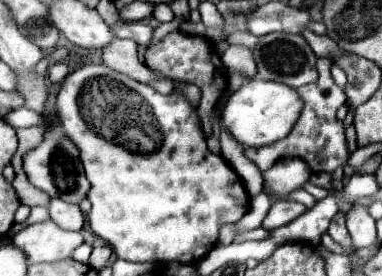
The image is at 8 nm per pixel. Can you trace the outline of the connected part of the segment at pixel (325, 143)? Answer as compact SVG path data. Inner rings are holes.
M317 59L317 71L319 71L319 79L311 85L303 85L297 89L297 93L301 95L303 101L303 113L299 115L295 127L291 129L291 133L271 145L259 147L259 149L245 149L247 159L251 159L259 171L269 169L277 159L281 157L301 157L313 171L325 171L325 173L333 173L337 167L347 165L349 159L349 149L347 149L347 139L345 139L345 127L343 121L337 119L337 109L341 105L345 105L347 97L343 93L341 87L335 85L335 81L331 79L329 73L331 67L331 59Z

